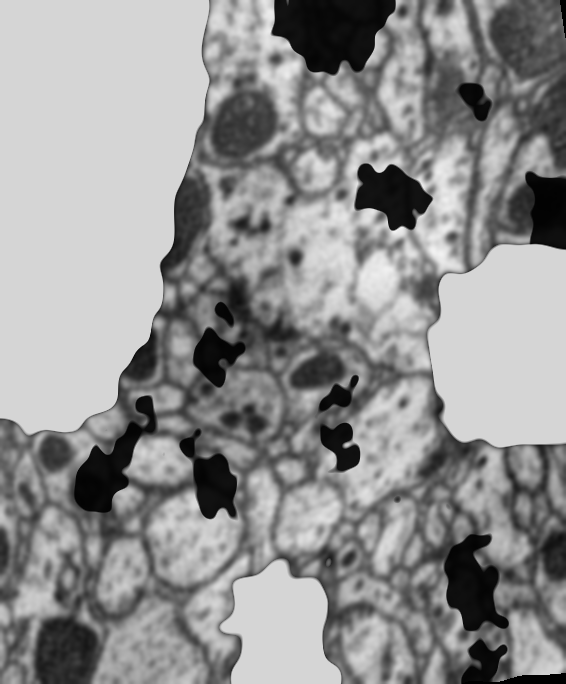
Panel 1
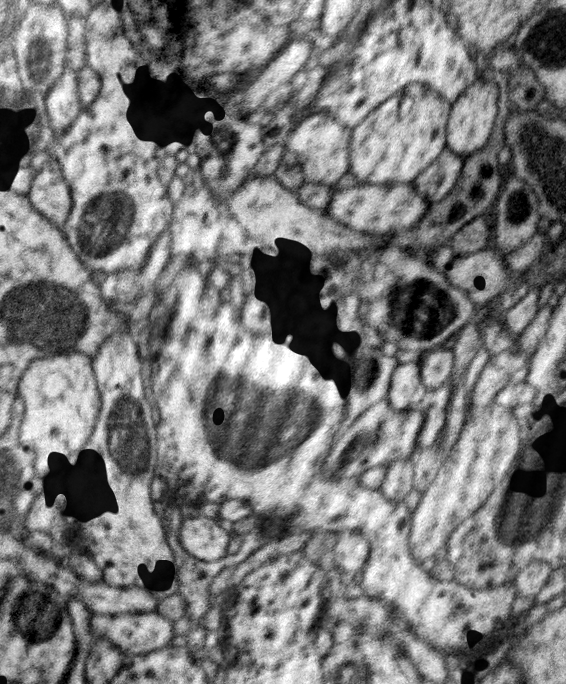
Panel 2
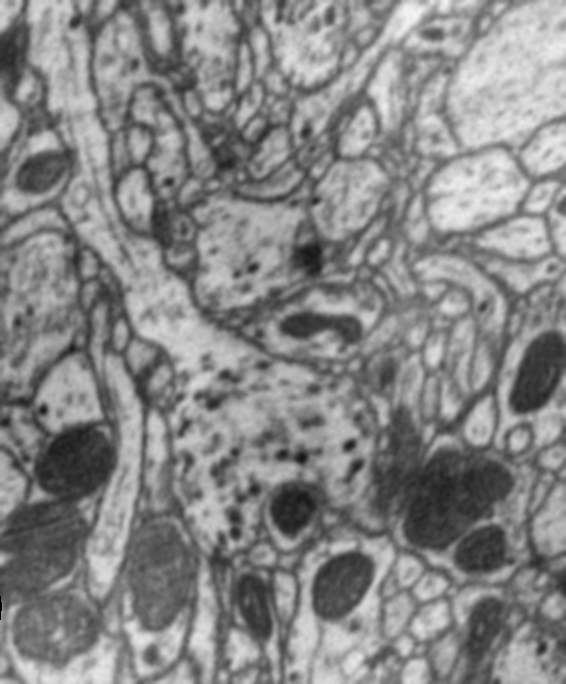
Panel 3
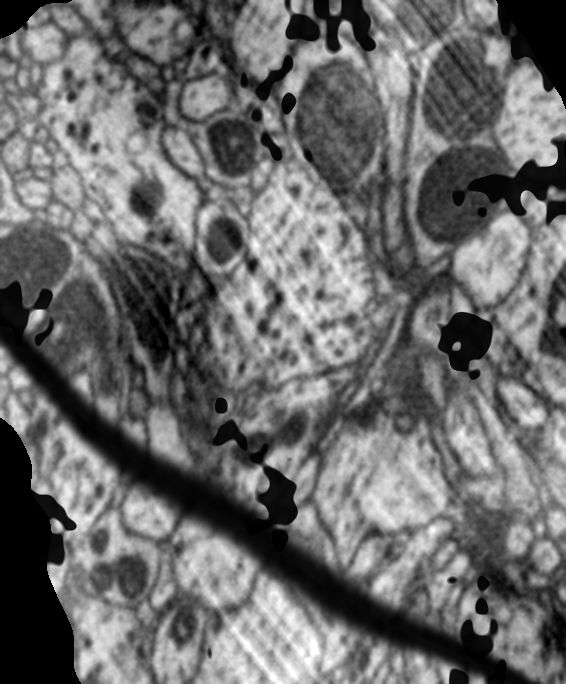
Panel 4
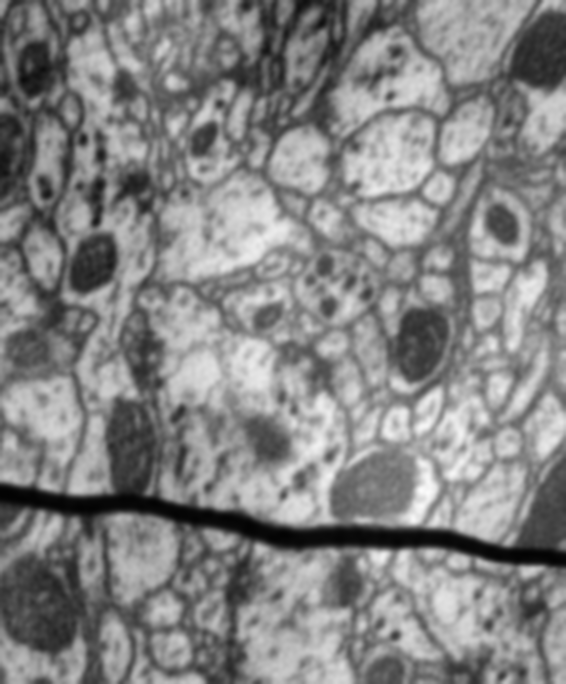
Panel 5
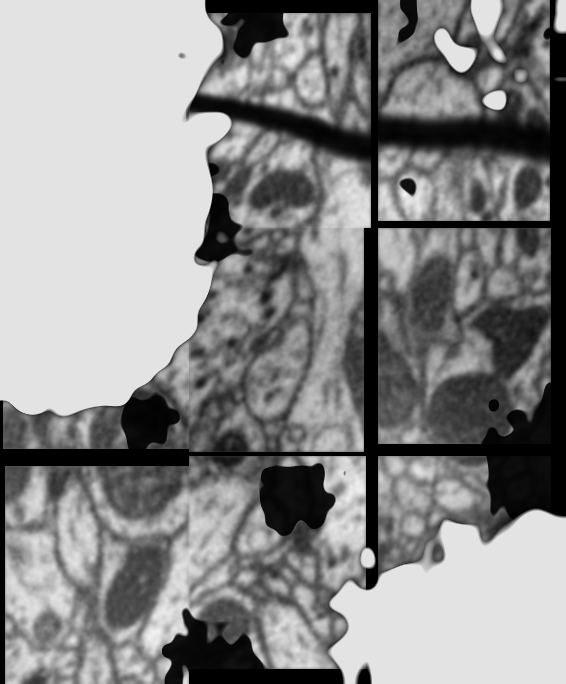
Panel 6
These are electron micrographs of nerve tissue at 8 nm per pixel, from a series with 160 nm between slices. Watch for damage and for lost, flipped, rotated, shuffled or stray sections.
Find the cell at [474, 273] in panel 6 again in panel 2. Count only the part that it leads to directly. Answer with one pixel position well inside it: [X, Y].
[437, 369]

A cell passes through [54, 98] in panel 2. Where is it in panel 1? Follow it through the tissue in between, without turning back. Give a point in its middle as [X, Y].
[524, 462]

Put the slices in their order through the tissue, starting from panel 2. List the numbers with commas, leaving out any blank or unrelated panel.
2, 5, 1, 3, 4, 6

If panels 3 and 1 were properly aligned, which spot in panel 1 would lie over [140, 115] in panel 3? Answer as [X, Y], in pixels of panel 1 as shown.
[525, 541]

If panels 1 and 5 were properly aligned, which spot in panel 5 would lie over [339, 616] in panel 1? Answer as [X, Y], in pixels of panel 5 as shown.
[273, 51]

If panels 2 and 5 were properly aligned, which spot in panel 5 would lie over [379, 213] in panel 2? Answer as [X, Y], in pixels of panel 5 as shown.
[370, 224]

